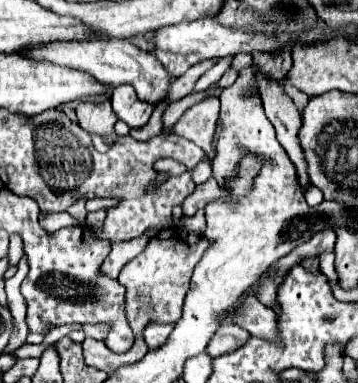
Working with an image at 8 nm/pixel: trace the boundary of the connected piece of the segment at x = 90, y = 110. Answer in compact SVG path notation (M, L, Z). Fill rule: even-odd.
M80 102L76 106L76 114L78 114L78 122L86 132L94 132L94 134L102 134L108 138L108 142L116 142L116 132L114 132L114 122L118 120L110 102Z

